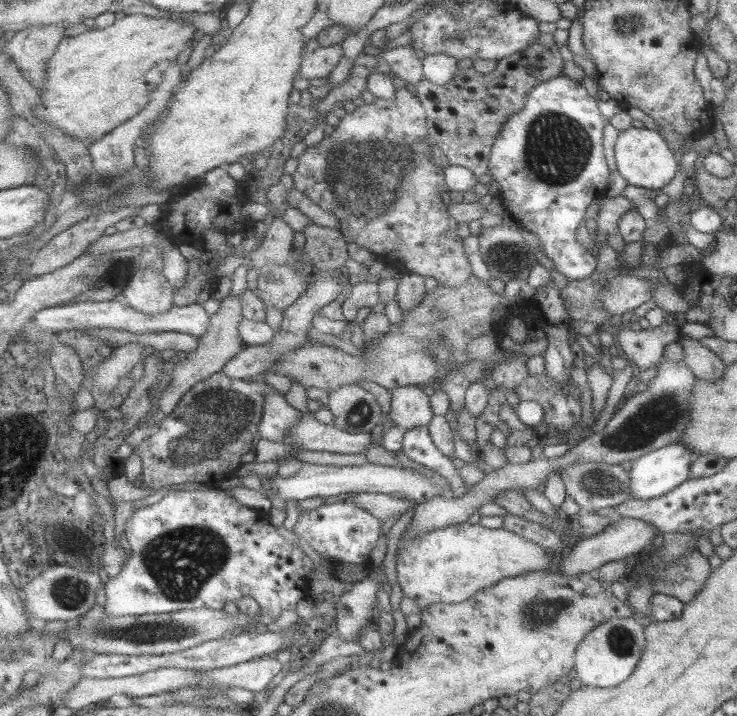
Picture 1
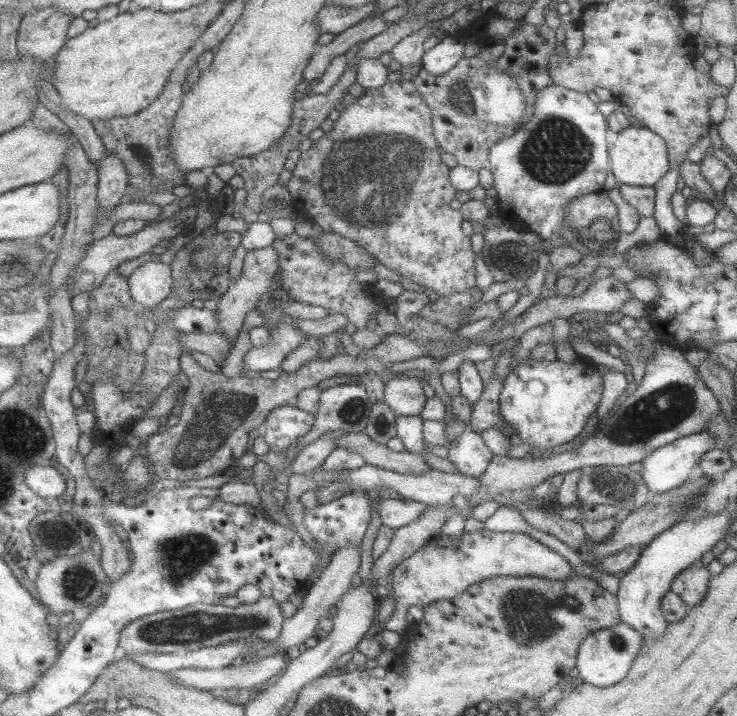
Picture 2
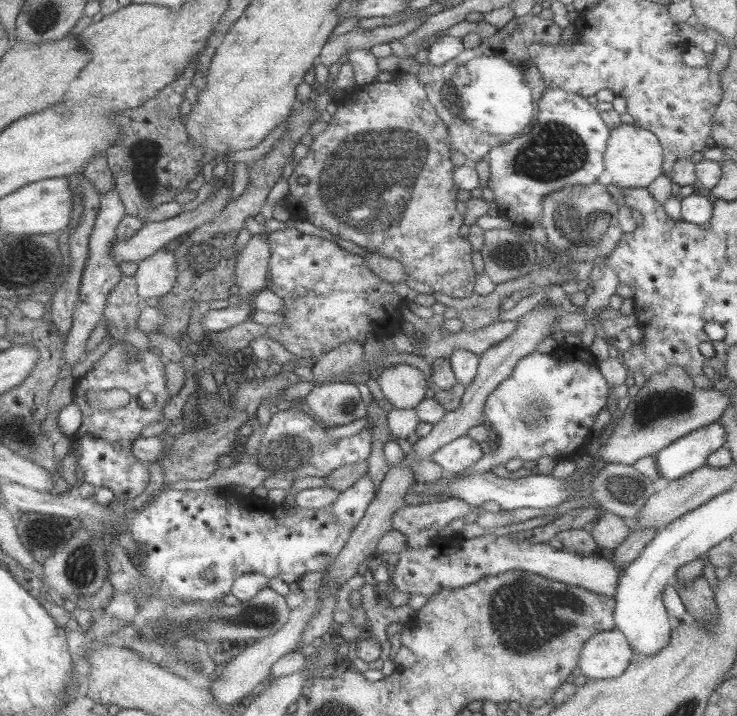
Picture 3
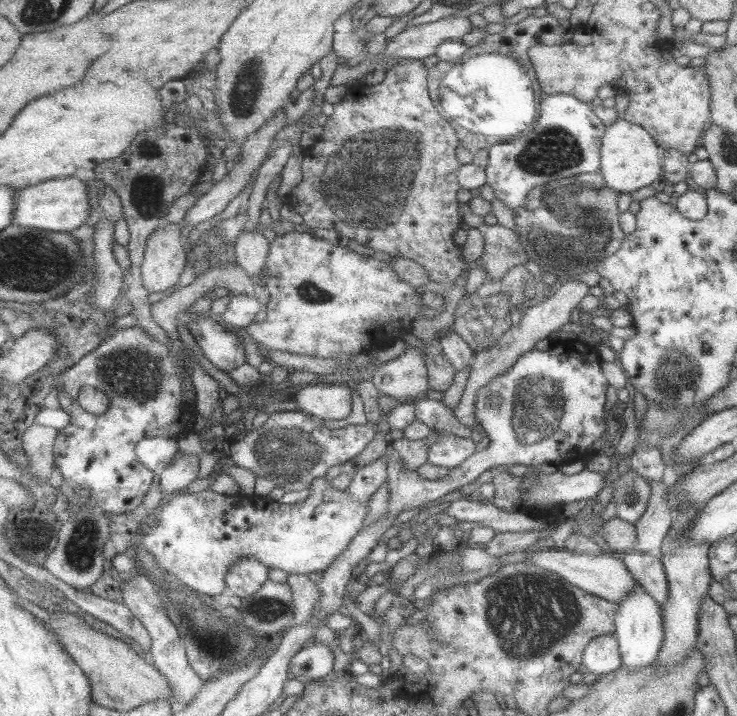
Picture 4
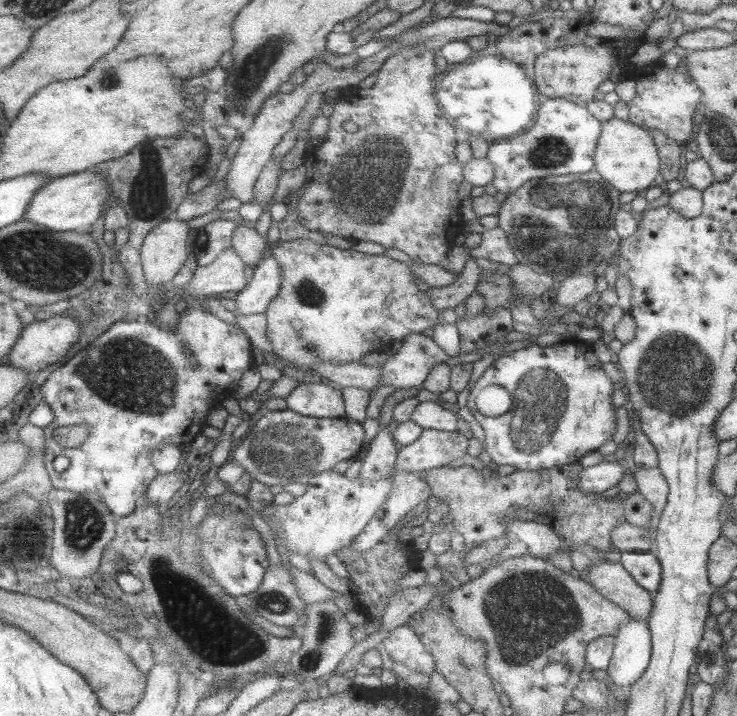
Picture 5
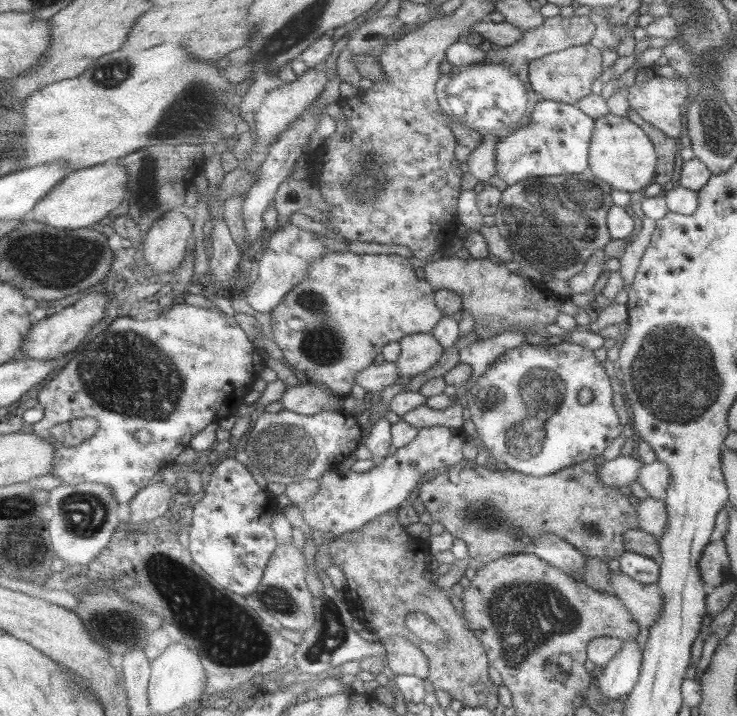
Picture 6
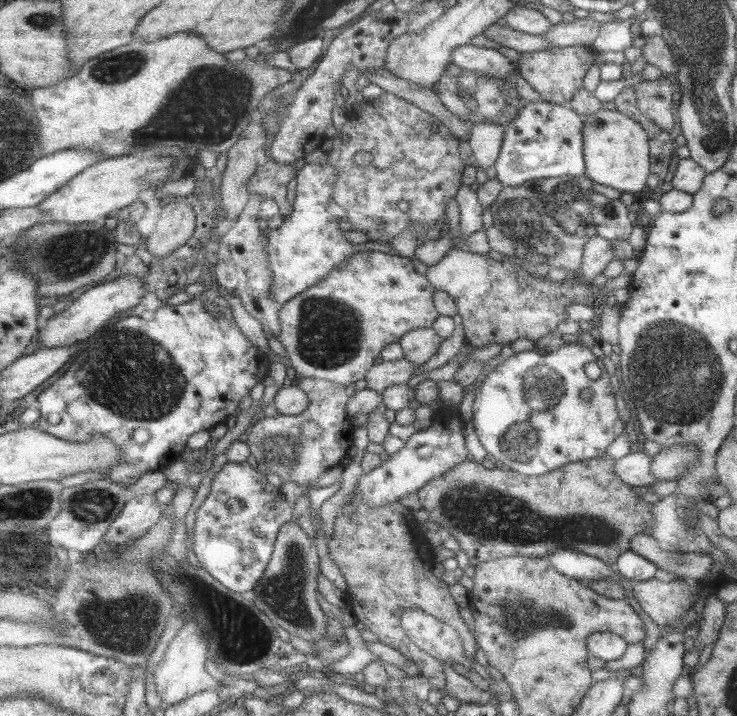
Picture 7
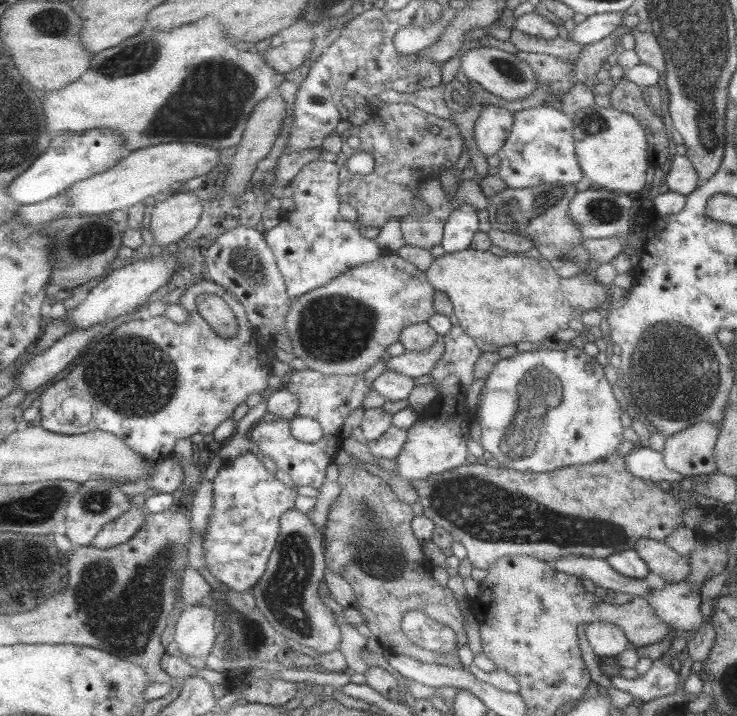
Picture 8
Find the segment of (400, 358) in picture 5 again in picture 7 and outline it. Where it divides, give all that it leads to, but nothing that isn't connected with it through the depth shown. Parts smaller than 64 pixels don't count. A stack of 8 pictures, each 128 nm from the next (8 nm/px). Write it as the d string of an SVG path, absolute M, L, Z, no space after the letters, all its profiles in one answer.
M429 327L406 334L401 344L408 360L412 360L416 366L422 366L440 352L440 346L444 341L445 339L433 327Z

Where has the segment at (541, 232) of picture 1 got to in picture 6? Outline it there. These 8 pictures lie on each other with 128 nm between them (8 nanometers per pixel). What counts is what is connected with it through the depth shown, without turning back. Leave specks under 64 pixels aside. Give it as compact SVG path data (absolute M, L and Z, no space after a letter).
M555 100L533 102L530 122L498 142L499 177L508 185L528 177L558 177L575 175L589 166L590 138L594 134L594 119L575 104Z

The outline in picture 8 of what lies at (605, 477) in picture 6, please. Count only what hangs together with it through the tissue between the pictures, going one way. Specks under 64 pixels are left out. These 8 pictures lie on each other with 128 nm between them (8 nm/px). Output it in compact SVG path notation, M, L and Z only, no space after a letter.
M641 447L633 449L626 455L626 468L638 478L646 478L652 482L668 480L673 485L679 485L684 478L682 474L670 470L664 462L663 452L654 448Z

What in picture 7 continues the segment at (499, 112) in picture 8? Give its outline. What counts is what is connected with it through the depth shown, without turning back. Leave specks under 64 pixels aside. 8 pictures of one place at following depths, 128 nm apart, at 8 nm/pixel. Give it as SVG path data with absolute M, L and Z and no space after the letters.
M475 121L474 130L470 142L473 144L476 158L481 168L495 166L502 154L502 139L504 139L506 127L494 122Z

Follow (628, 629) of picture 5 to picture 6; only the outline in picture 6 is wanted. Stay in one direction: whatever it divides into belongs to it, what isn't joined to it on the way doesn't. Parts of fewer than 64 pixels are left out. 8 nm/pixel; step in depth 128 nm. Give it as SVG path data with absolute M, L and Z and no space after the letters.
M636 638L625 642L624 647L610 659L605 670L596 675L604 699L616 700L623 694L630 694L638 682L642 660L643 651Z

